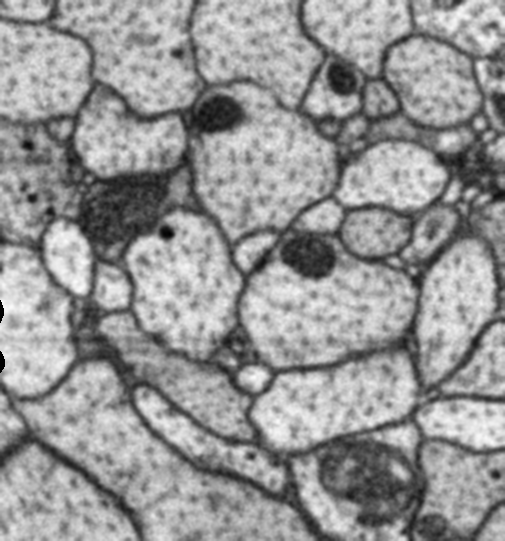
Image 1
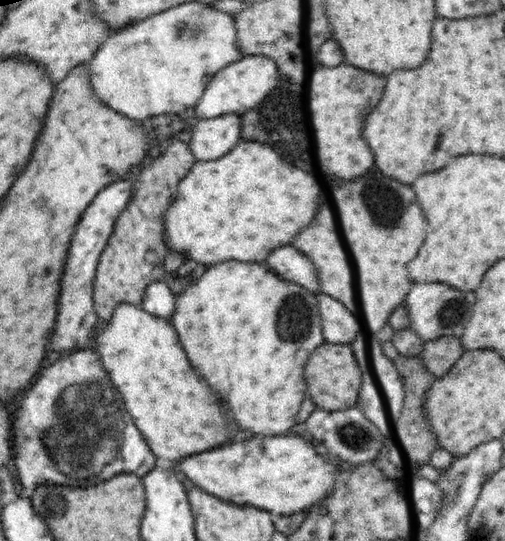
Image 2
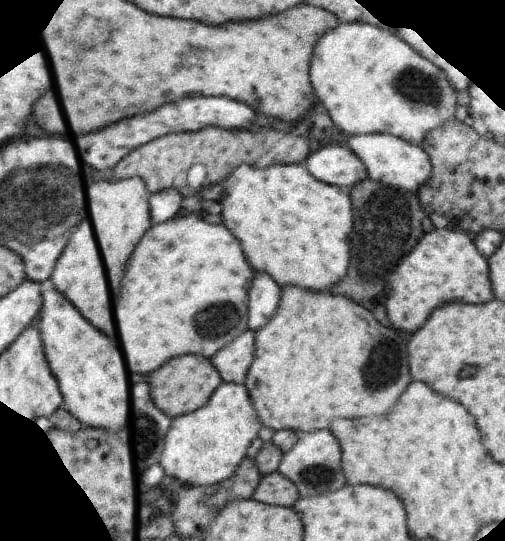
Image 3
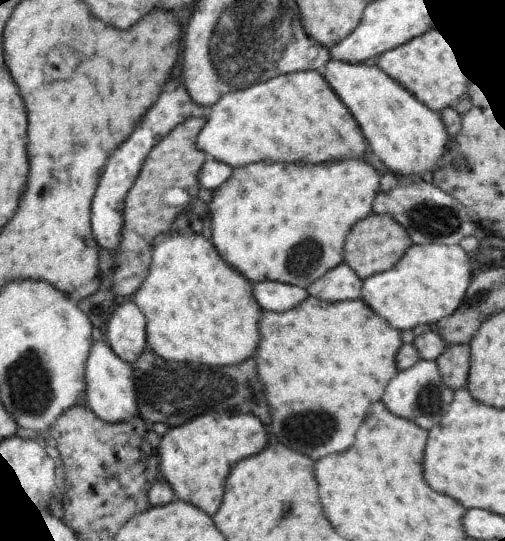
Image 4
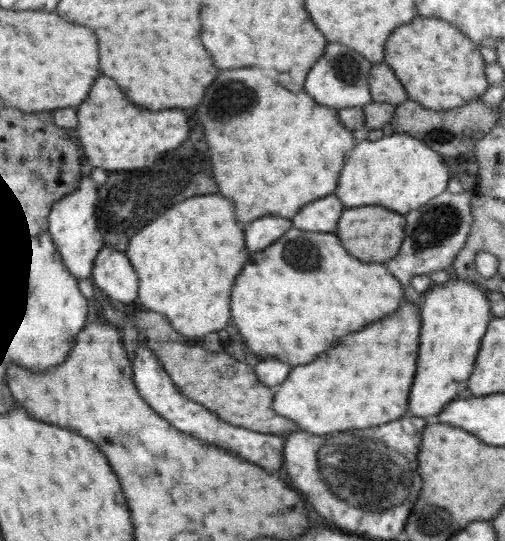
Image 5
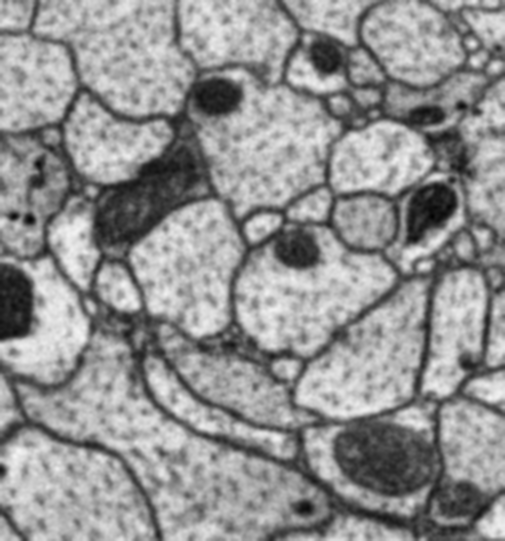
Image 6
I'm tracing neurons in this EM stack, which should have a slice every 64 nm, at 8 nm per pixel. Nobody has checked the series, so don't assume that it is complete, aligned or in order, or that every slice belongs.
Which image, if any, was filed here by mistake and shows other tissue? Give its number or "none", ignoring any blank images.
none

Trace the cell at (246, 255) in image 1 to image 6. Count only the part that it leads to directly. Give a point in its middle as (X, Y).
(255, 228)

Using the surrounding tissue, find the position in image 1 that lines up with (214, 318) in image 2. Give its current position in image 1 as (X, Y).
(289, 330)

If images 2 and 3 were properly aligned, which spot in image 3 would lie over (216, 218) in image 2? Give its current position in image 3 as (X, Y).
(265, 207)

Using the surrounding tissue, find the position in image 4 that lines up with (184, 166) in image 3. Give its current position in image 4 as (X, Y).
(167, 183)

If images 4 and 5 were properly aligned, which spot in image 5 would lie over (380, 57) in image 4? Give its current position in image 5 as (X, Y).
(469, 394)

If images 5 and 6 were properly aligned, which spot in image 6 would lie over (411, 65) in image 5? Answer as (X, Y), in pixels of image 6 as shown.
(388, 49)

